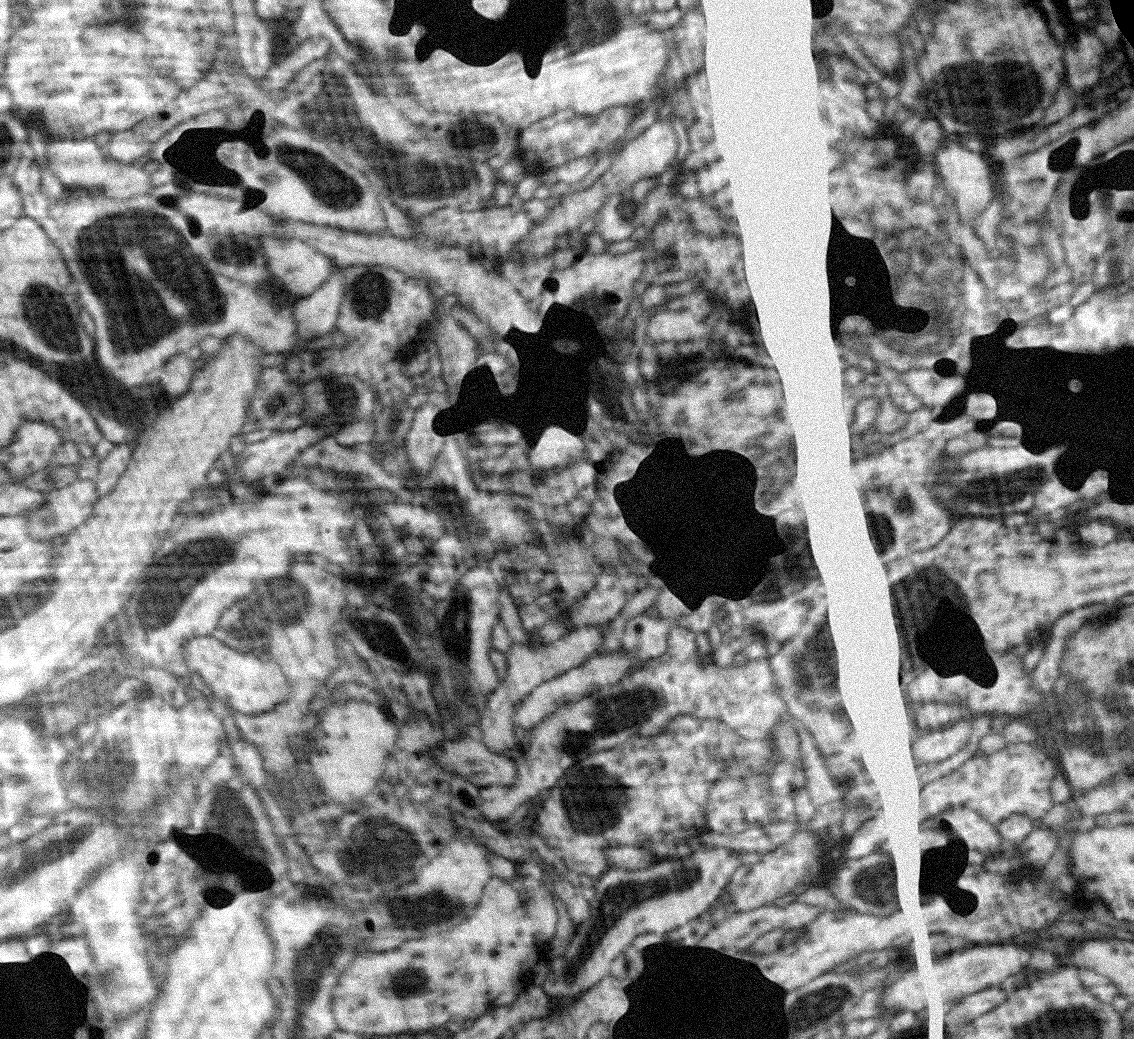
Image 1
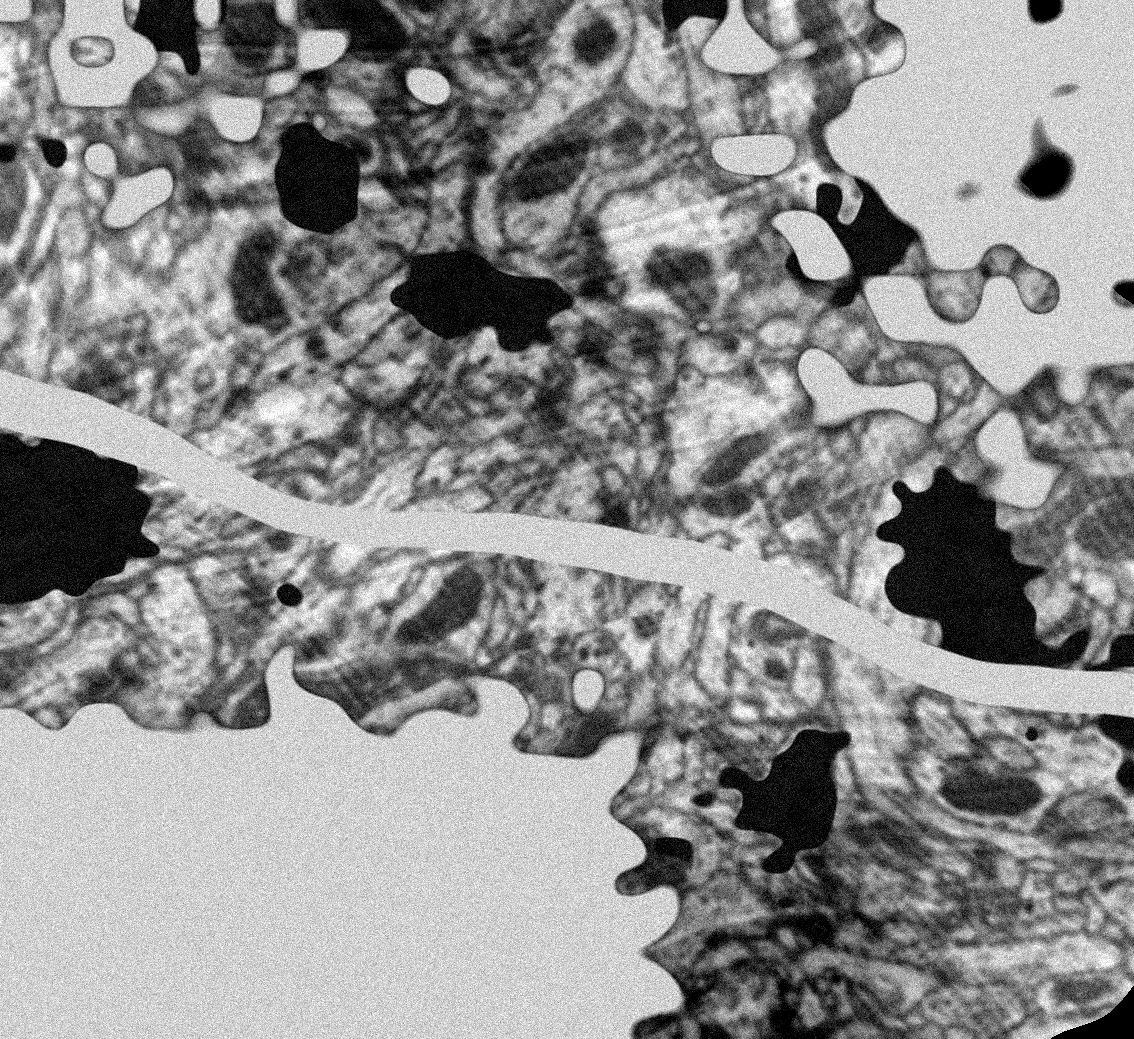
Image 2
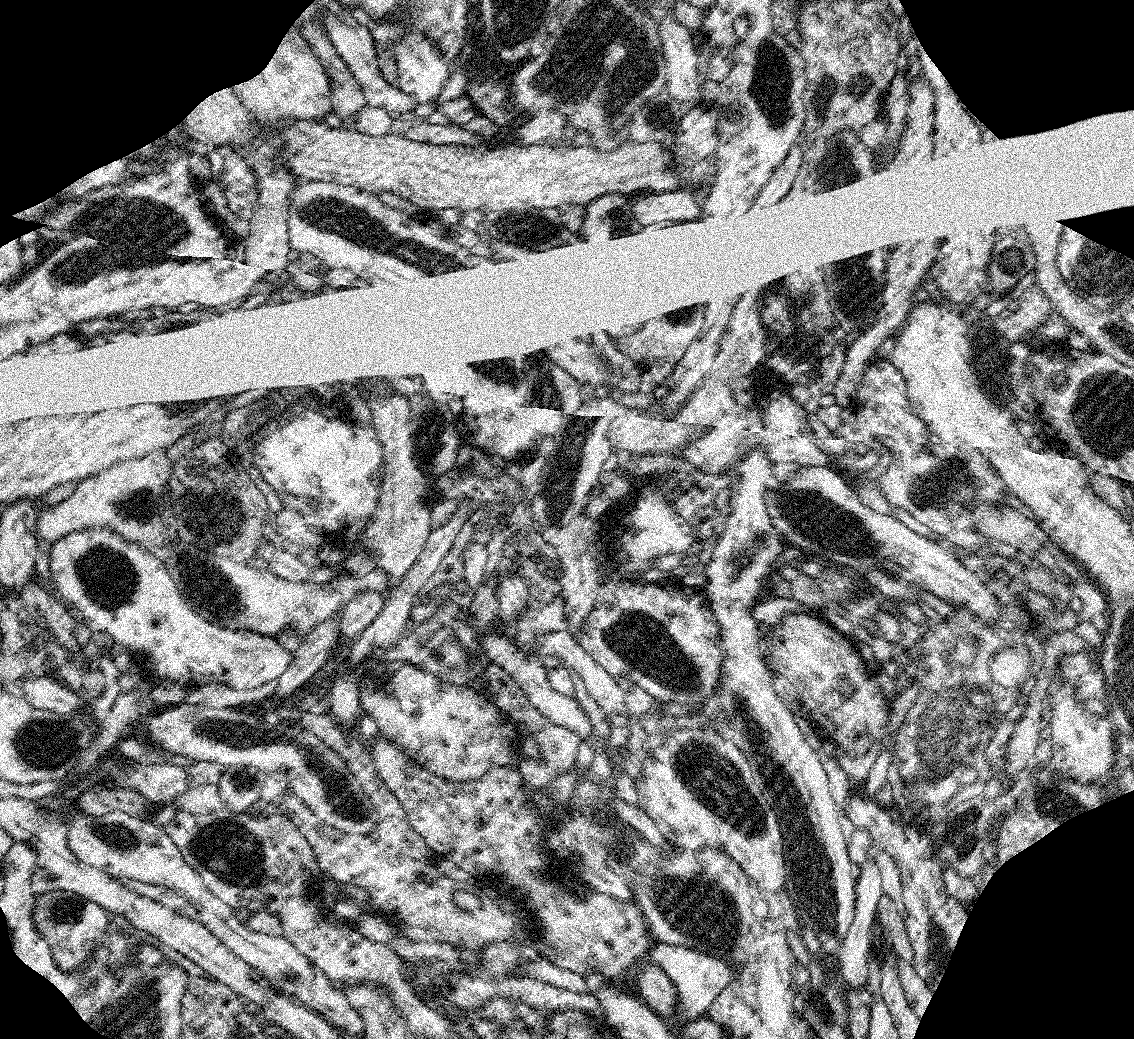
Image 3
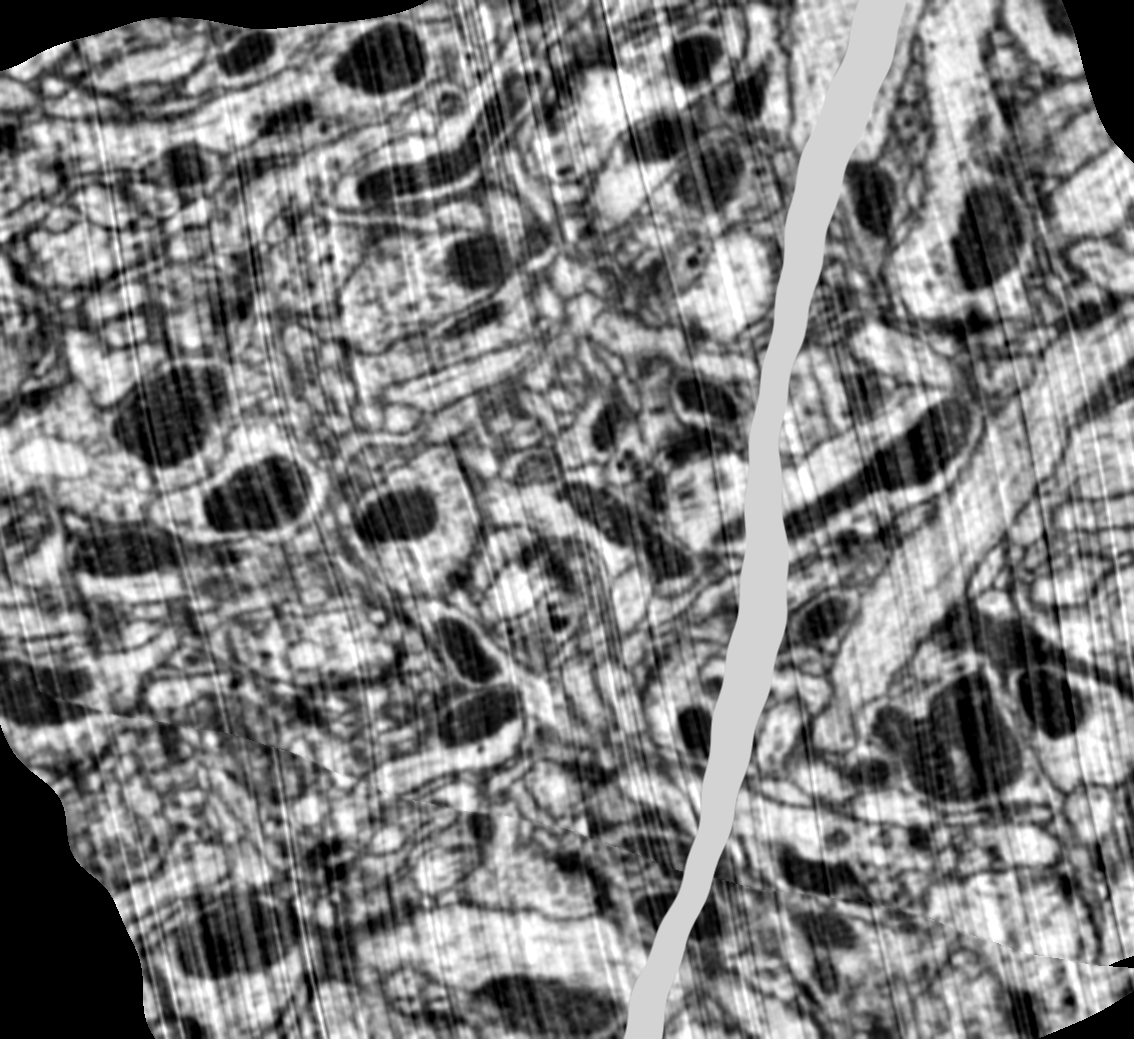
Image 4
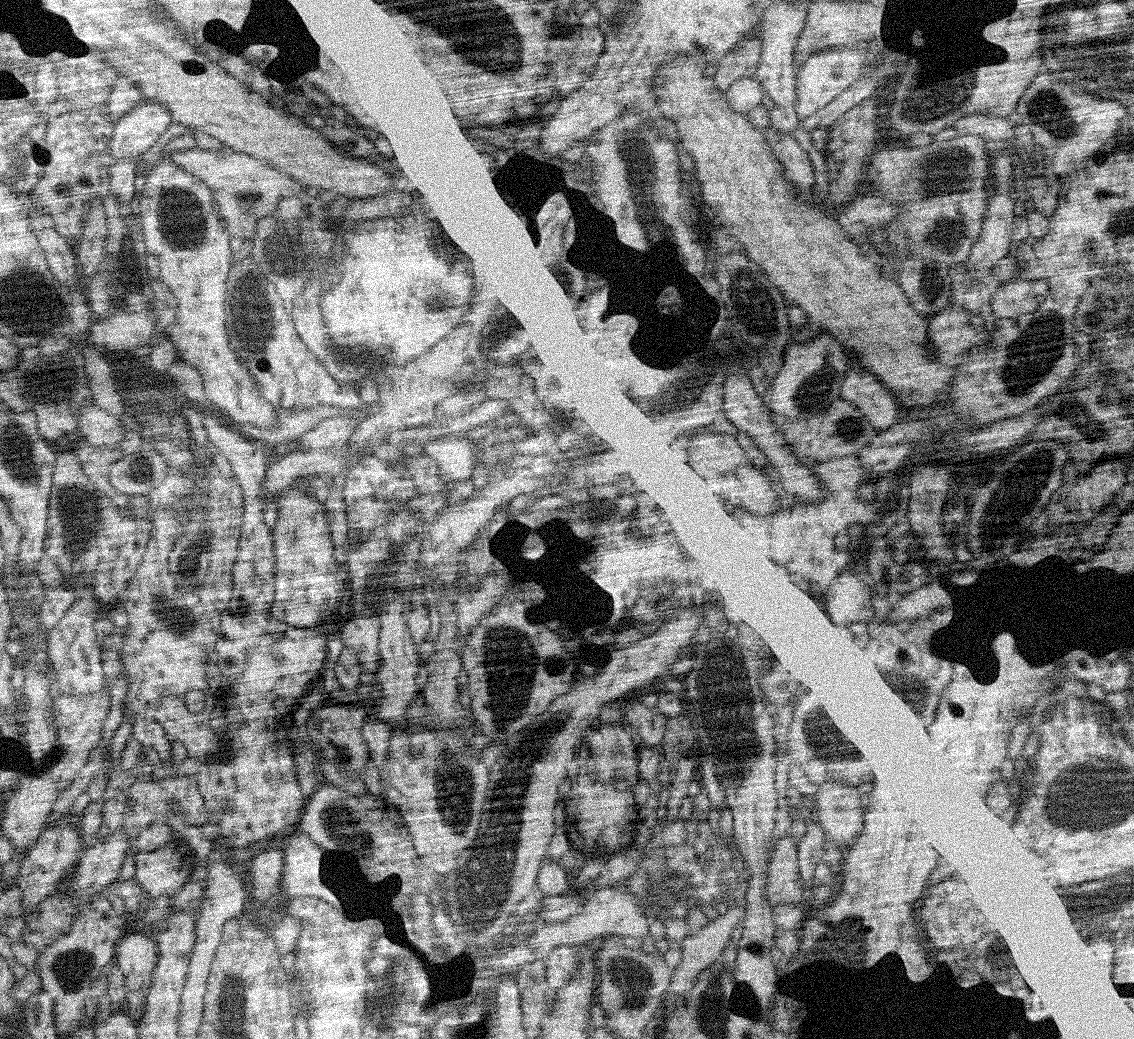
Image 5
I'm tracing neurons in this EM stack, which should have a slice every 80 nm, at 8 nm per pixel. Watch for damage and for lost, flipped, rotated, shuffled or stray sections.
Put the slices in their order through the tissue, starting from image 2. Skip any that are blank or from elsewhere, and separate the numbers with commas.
2, 5, 3, 4, 1

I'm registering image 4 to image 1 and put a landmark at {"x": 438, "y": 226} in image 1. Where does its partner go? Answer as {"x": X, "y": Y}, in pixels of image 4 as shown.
{"x": 640, "y": 803}

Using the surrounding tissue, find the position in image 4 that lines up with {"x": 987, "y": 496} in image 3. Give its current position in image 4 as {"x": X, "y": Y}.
{"x": 450, "y": 883}

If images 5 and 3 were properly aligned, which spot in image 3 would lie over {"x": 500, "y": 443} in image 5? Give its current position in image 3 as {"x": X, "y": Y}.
{"x": 496, "y": 513}

